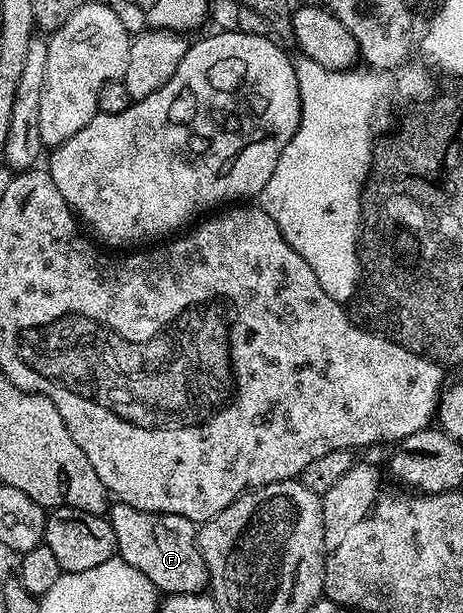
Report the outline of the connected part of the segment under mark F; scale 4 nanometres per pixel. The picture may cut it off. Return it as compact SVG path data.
M117 502L111 503L108 519L116 534L117 555L128 562L128 566L136 566L136 570L140 570L159 593L175 596L207 591L210 575L198 549L195 521L176 514L136 510Z

